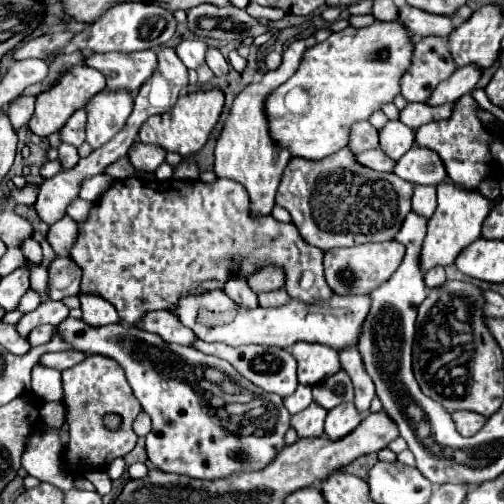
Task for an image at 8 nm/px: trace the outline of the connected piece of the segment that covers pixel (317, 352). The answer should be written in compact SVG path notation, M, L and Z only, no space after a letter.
M294 344L294 358L298 360L298 382L306 386L314 386L320 380L340 372L338 352L324 344Z

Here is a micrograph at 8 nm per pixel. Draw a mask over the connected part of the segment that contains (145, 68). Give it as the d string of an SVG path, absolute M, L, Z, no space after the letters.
M142 50L142 52L108 52L108 54L88 54L84 64L96 68L106 78L106 88L128 88L138 90L140 84L154 72L156 68L156 52Z

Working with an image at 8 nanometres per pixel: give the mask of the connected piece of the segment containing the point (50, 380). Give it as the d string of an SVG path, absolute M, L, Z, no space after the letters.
M38 362L36 368L32 368L32 392L42 400L62 402L60 372L56 368L48 368Z

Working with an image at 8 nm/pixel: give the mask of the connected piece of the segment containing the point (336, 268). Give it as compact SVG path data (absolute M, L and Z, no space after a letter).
M396 240L380 244L358 244L352 248L334 248L324 254L326 282L336 294L368 294L386 282L404 258L404 246Z

